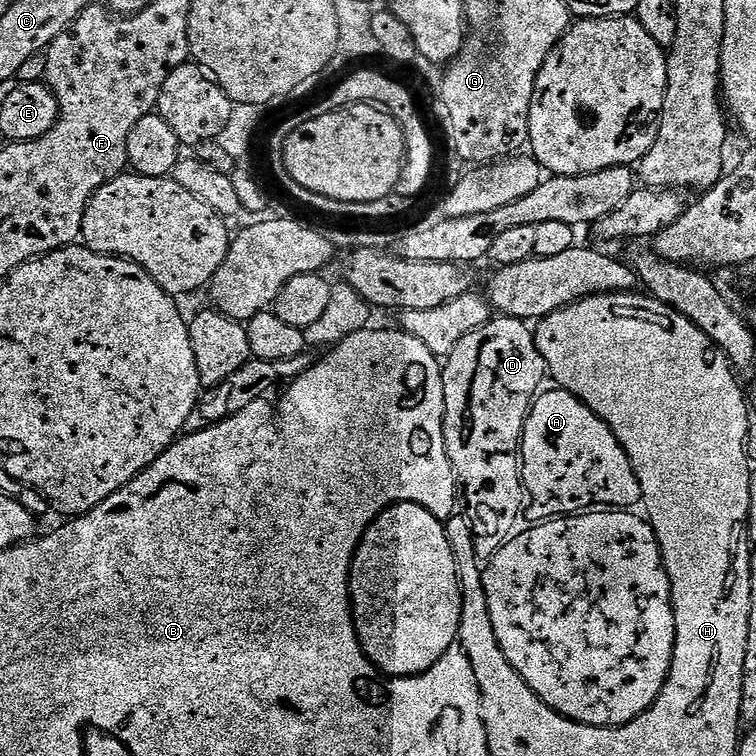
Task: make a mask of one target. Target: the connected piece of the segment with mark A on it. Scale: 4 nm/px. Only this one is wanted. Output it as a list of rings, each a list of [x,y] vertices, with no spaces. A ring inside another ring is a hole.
[[[556,393],[551,396],[544,396],[543,400],[536,406],[532,420],[528,420],[528,436],[524,436],[524,476],[528,476],[528,488],[532,492],[540,495],[534,502],[532,512],[540,519],[524,530],[524,536],[520,540],[512,540],[496,560],[492,560],[492,568],[488,568],[488,585],[486,590],[486,606],[490,606],[490,622],[494,622],[494,634],[498,638],[498,646],[502,646],[502,654],[518,670],[518,674],[538,694],[546,706],[553,708],[558,714],[562,714],[568,720],[573,720],[579,724],[589,724],[595,728],[621,728],[624,724],[629,724],[634,718],[638,718],[650,707],[658,698],[662,686],[668,677],[668,671],[672,665],[672,655],[676,645],[676,615],[672,609],[672,587],[668,572],[664,569],[664,559],[660,553],[660,548],[656,544],[656,535],[652,527],[645,527],[638,522],[629,524],[614,517],[619,508],[628,508],[632,500],[636,500],[636,495],[640,490],[634,490],[630,486],[632,482],[620,482],[622,486],[606,486],[604,498],[594,498],[592,504],[582,504],[576,510],[562,510],[560,502],[564,498],[558,498],[564,490],[562,486],[574,488],[574,470],[580,470],[580,448],[584,450],[584,438],[590,438],[590,418],[598,418],[594,410],[587,408],[574,394],[568,396]],[[546,494],[551,494],[553,499],[547,500]],[[600,514],[607,514],[606,520],[600,520]]]

